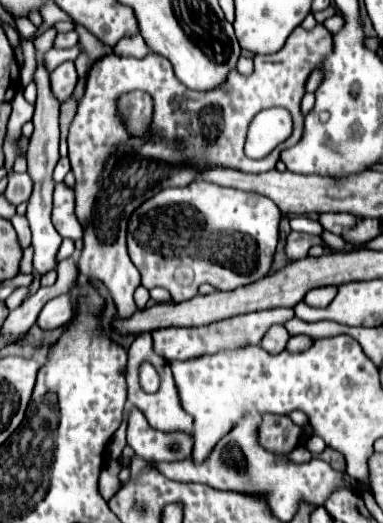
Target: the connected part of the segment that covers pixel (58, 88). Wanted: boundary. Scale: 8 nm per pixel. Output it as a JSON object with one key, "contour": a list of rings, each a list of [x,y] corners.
{"contour":[[[73,61],[61,63],[53,73],[51,73],[51,91],[59,103],[67,101],[75,89],[77,83],[77,71]]]}

